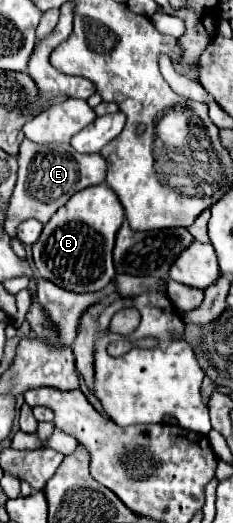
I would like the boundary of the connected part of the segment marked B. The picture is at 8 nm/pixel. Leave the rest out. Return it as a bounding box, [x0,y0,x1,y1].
[33,184,123,294]

